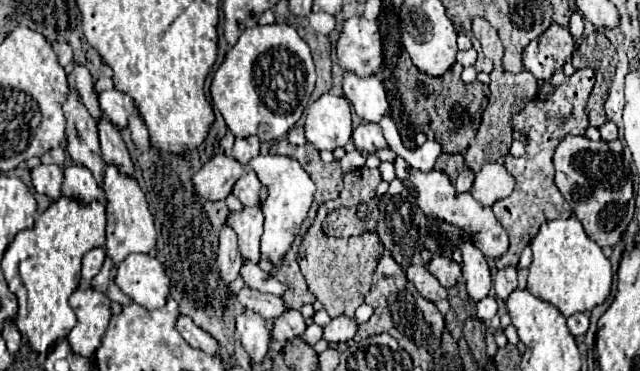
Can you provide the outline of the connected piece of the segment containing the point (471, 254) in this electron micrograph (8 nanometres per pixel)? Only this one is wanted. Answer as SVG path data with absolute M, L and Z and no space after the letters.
M463 242L459 246L463 254L463 276L467 282L467 292L473 300L481 300L489 294L491 290L491 272L489 272L489 262L477 250L471 242Z

